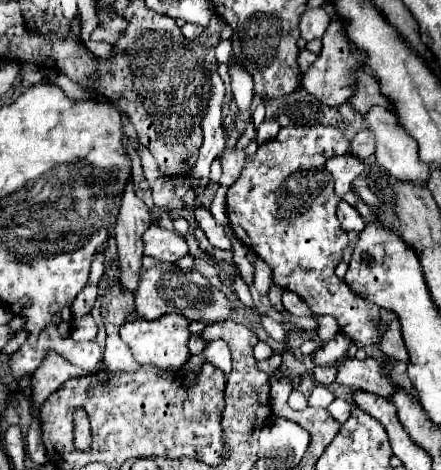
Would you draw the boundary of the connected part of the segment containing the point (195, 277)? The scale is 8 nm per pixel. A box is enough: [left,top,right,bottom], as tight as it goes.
[134,258,234,324]

